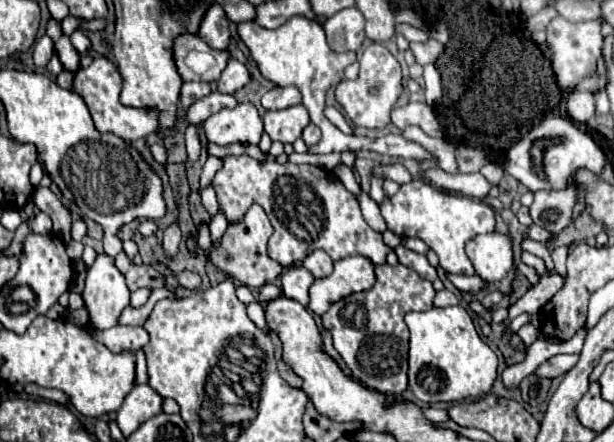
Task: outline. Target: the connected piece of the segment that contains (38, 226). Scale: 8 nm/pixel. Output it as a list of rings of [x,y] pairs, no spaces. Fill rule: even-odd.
[[[39,213],[31,223],[31,231],[35,231],[35,233],[49,233],[51,227],[53,227],[53,221],[47,213]]]

